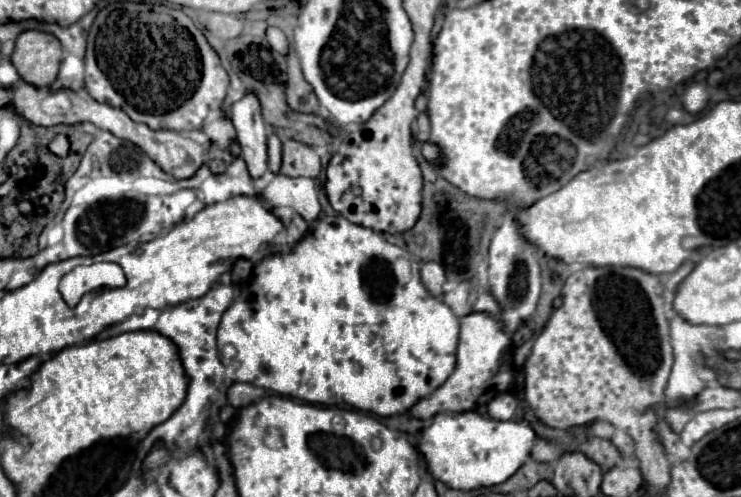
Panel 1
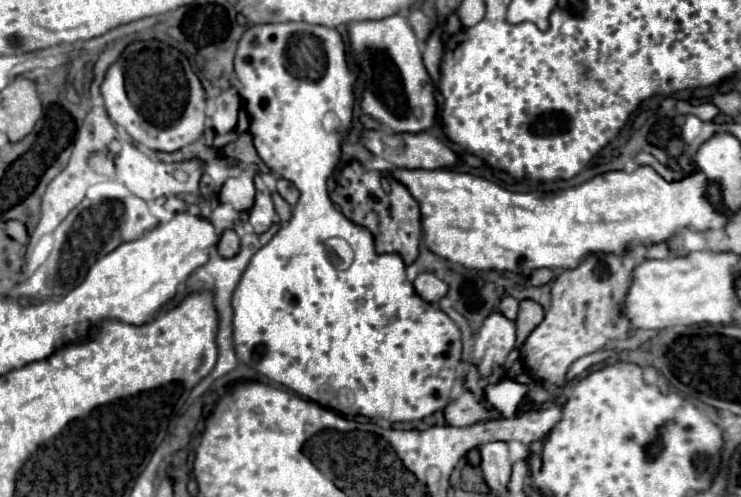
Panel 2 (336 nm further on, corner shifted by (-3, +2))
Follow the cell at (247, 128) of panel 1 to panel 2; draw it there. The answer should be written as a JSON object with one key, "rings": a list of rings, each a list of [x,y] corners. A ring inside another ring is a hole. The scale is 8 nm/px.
{"rings":[[[254,180],[254,184],[256,184],[256,200],[250,210],[248,222],[254,226],[254,232],[266,232],[276,220],[276,212],[266,184],[262,180]]]}

